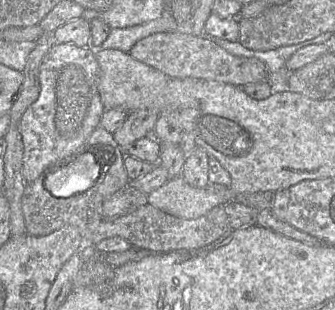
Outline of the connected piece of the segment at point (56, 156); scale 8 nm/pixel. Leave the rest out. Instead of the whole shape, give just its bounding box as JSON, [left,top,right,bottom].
[21,43,104,183]

